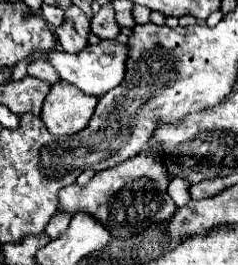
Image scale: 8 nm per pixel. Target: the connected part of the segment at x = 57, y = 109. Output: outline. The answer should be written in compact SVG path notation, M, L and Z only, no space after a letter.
M57 81L45 97L41 119L53 135L73 135L87 127L97 101L97 97L75 89L75 85Z

